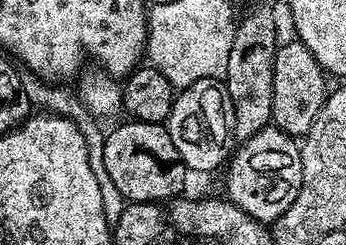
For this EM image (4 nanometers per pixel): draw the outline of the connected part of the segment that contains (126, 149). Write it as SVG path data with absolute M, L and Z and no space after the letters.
M125 120L122 126L115 127L111 132L109 130L103 144L103 161L112 183L119 188L126 203L161 204L184 191L181 189L185 186L187 169L162 123Z

